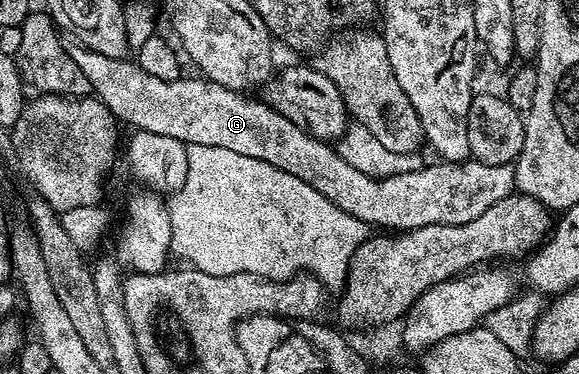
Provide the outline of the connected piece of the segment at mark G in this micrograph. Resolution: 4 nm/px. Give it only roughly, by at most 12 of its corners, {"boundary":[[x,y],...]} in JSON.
{"boundary":[[68,46],[120,124],[305,181],[368,225],[463,225],[512,164],[353,169],[262,98]]}

